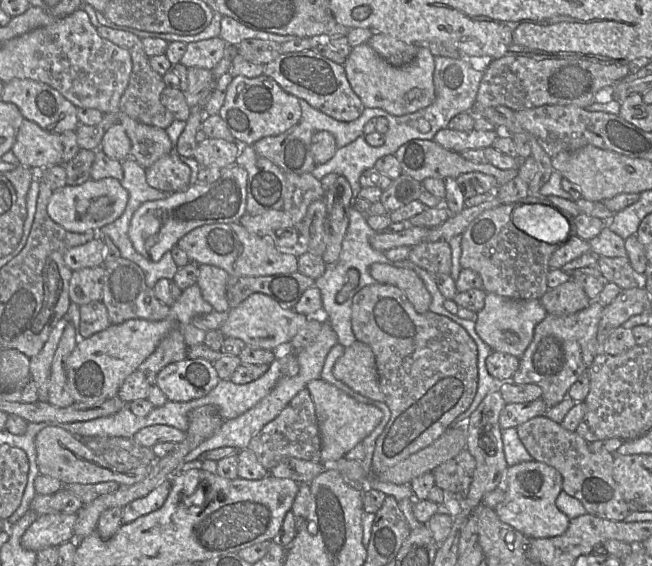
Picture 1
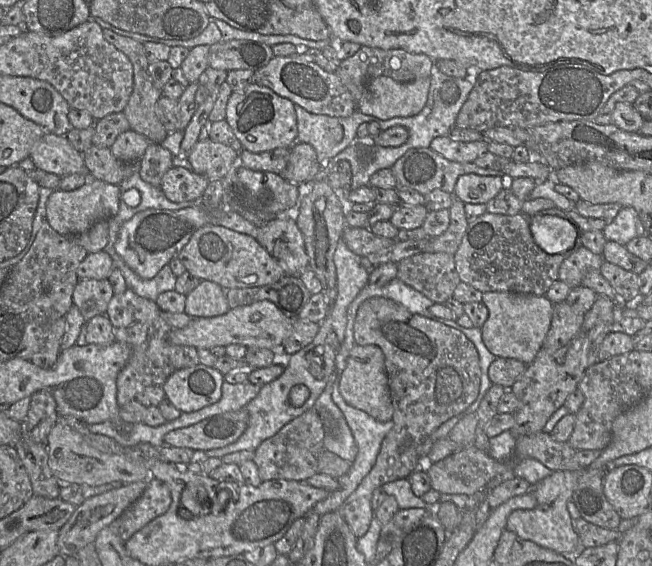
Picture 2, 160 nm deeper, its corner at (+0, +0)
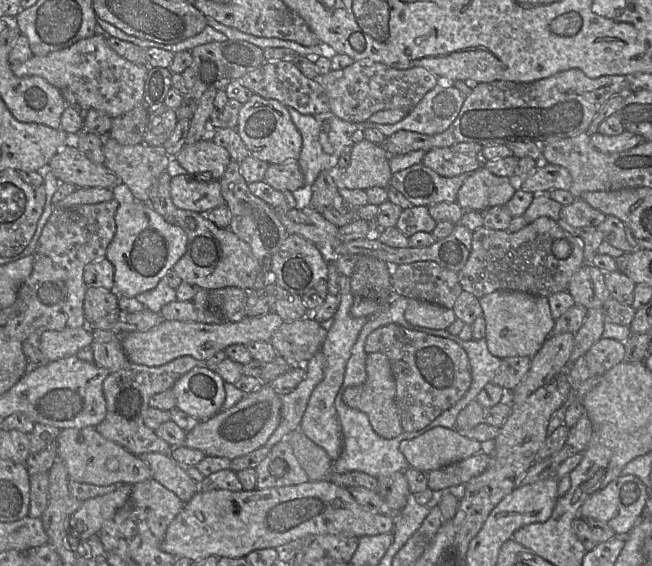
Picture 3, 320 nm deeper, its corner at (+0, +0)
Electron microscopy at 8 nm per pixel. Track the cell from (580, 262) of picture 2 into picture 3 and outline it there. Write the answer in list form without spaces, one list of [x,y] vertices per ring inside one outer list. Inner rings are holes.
[[[583,264],[573,275],[567,291],[575,303],[591,308],[602,308],[604,302],[612,297],[604,280],[604,272],[593,264]]]

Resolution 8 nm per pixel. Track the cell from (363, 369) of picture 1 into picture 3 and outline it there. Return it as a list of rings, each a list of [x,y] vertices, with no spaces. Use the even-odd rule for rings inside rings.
[[[380,352],[367,354],[366,375],[365,383],[344,390],[343,401],[349,407],[365,413],[374,431],[380,437],[384,439],[395,438],[404,430],[396,407],[396,383],[388,357]]]

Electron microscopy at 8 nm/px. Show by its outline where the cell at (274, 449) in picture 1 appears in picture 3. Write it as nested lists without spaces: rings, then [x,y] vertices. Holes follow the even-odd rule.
[[[281,439],[255,468],[256,489],[298,485],[310,479],[295,457],[287,440]]]

